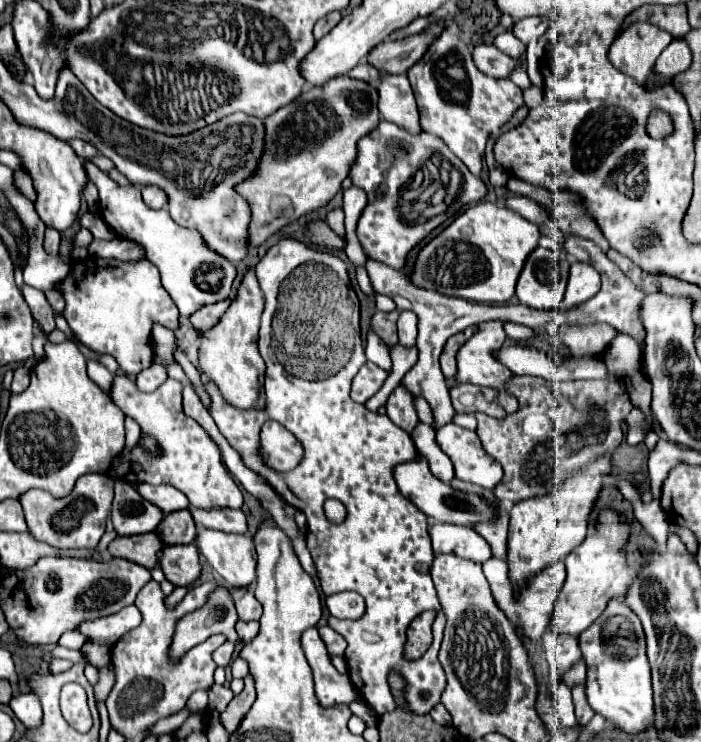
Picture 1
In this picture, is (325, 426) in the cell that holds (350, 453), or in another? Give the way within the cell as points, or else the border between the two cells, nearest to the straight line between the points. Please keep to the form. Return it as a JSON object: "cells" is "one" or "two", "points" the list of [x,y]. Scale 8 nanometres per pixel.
{"cells":"one","points":[[338,439]]}

